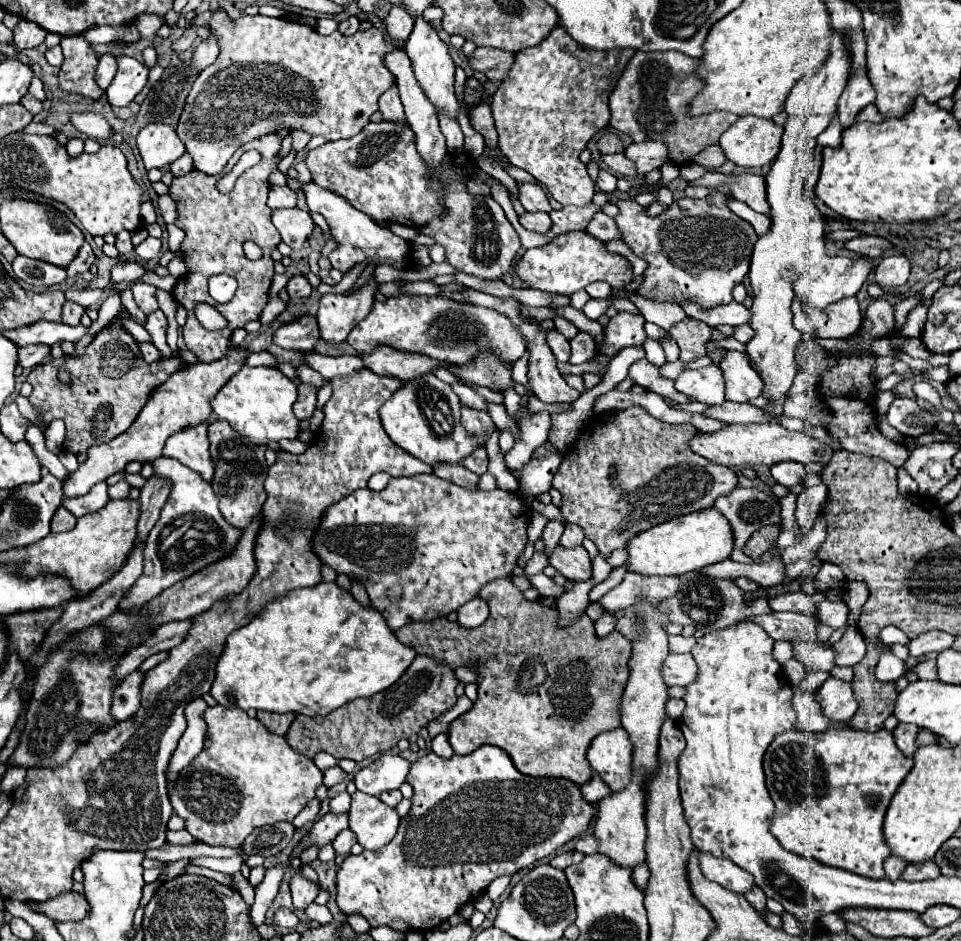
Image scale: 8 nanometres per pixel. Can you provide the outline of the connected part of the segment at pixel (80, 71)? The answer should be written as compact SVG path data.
M63 37L61 49L65 55L61 73L59 73L59 87L69 93L79 93L89 99L99 99L103 89L95 83L95 67L97 57L91 45L81 37Z

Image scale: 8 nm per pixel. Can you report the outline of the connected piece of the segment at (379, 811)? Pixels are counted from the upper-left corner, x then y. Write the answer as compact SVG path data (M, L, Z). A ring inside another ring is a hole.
M361 791L353 793L349 811L349 829L357 835L357 841L365 849L379 849L391 837L395 837L399 827L399 815L395 809L387 807L379 797Z

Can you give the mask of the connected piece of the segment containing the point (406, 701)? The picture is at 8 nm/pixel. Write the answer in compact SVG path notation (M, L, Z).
M417 655L399 683L393 683L387 691L381 691L371 699L355 699L355 703L347 703L347 707L339 707L339 711L325 717L297 715L287 731L289 745L309 757L315 757L317 751L327 751L337 759L347 757L363 761L375 753L393 749L399 739L409 739L429 721L451 709L457 701L457 683L455 671L447 663Z

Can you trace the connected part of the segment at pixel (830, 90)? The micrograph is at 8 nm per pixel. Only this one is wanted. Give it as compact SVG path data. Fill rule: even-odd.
M831 35L831 59L827 59L827 63L809 79L807 89L797 89L797 85L791 89L791 95L787 97L785 103L785 113L787 113L787 123L785 123L785 133L783 133L783 141L781 141L781 151L775 157L767 179L767 201L771 205L771 231L763 237L759 237L759 241L755 243L753 255L751 255L751 267L749 267L749 279L753 285L753 319L751 319L751 327L755 329L755 337L747 343L747 353L749 357L755 361L759 375L765 381L765 391L763 395L767 399L779 399L783 397L791 383L793 377L797 373L797 363L795 363L795 349L799 345L799 341L803 339L803 335L793 327L791 323L791 303L795 293L791 291L791 279L795 279L795 275L801 275L805 271L807 265L807 255L809 249L823 249L823 217L819 213L819 209L805 199L803 195L803 181L805 177L813 171L813 155L815 155L815 147L817 147L817 137L821 131L827 129L827 125L835 119L835 107L837 107L837 99L841 95L841 91L845 89L849 75L847 75L847 51L843 51L843 39L839 39L839 35Z

